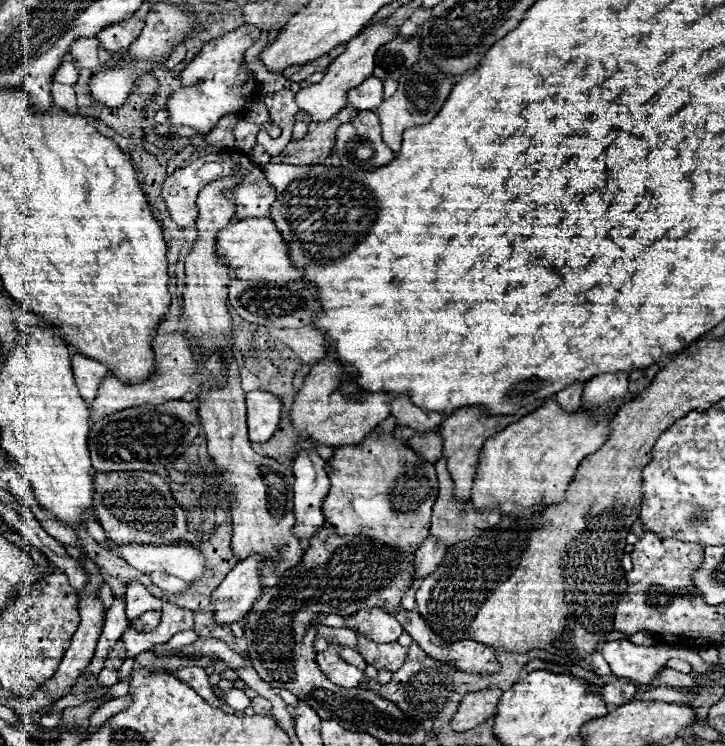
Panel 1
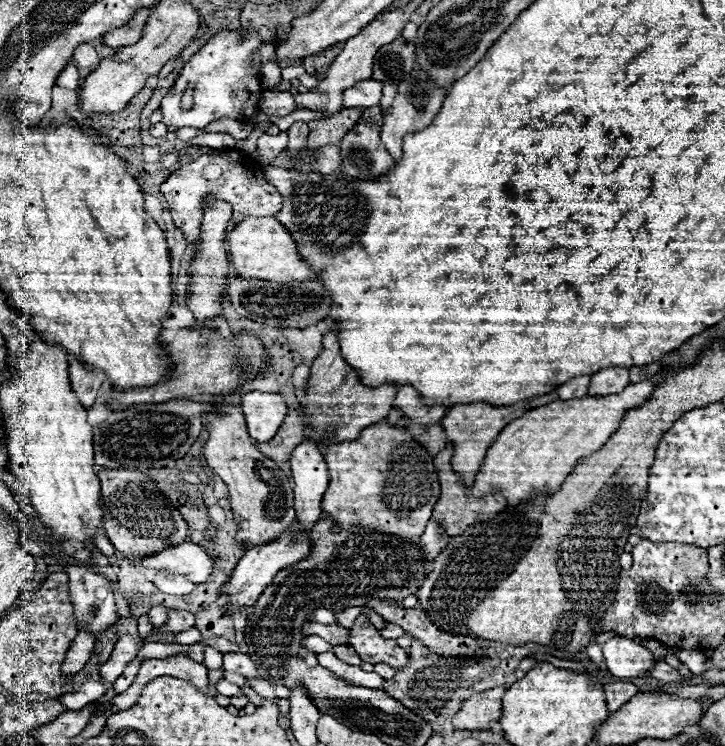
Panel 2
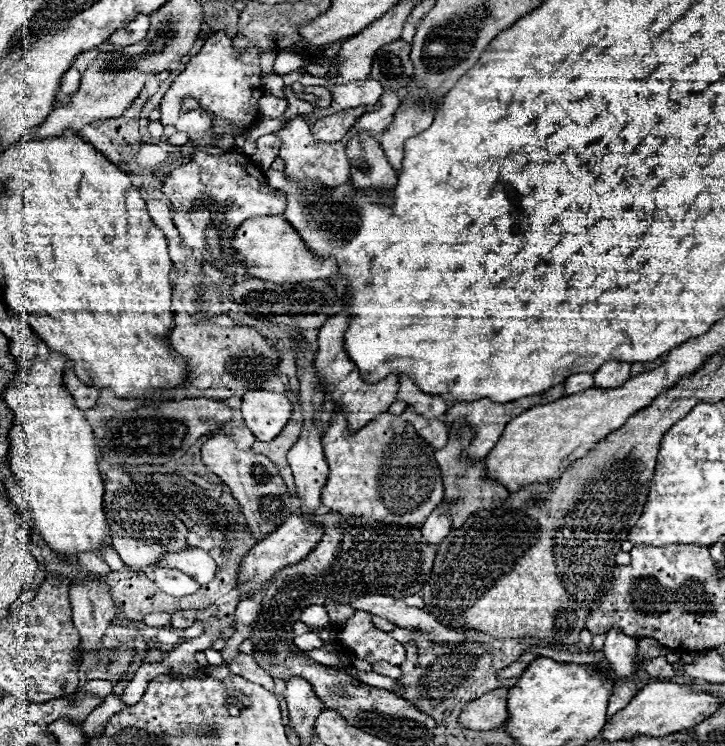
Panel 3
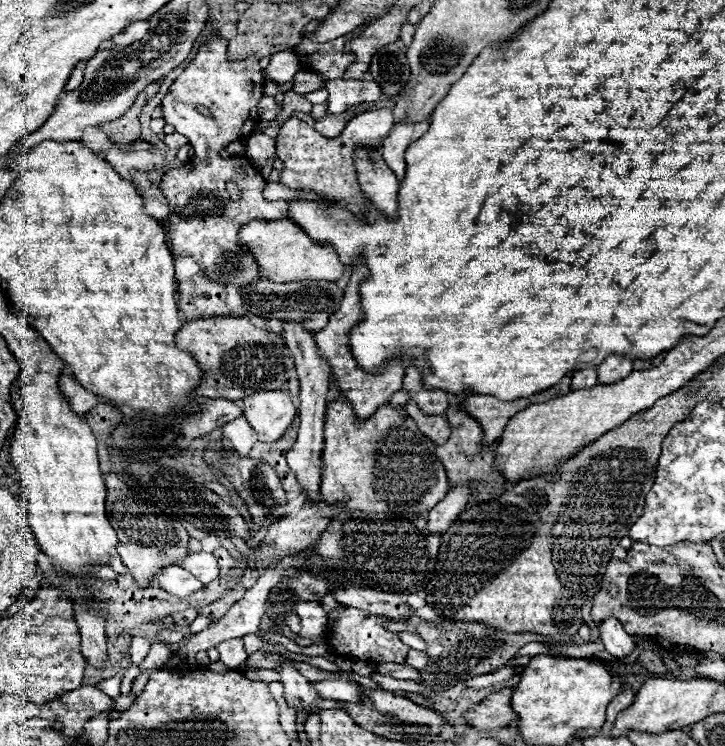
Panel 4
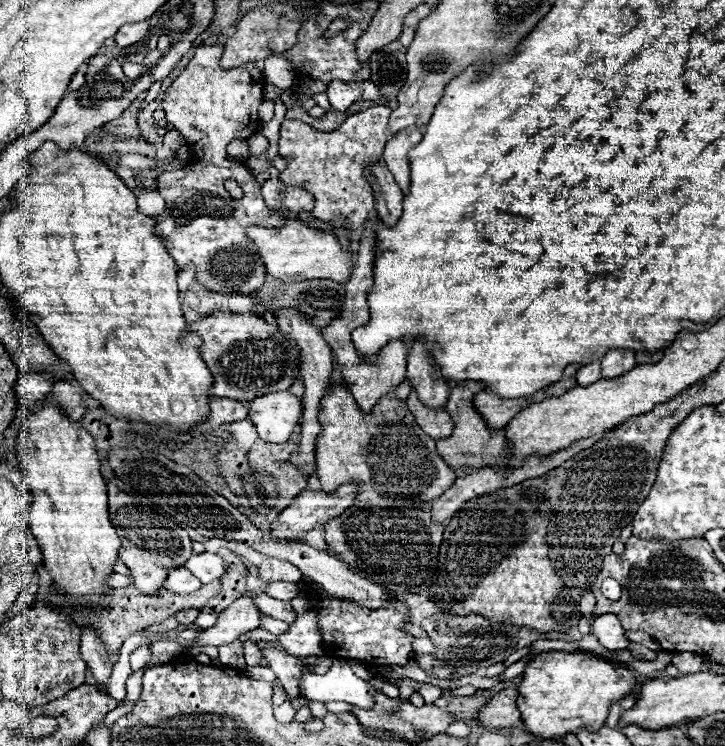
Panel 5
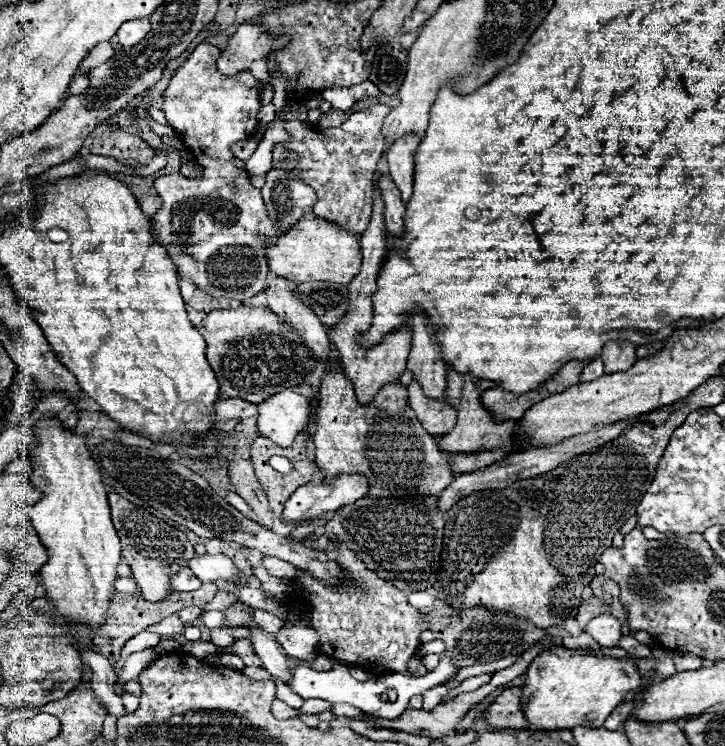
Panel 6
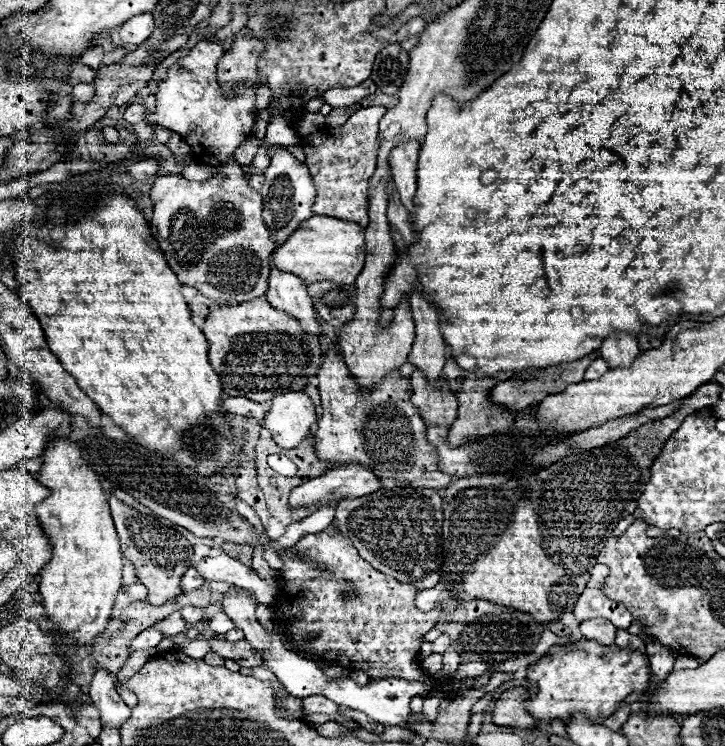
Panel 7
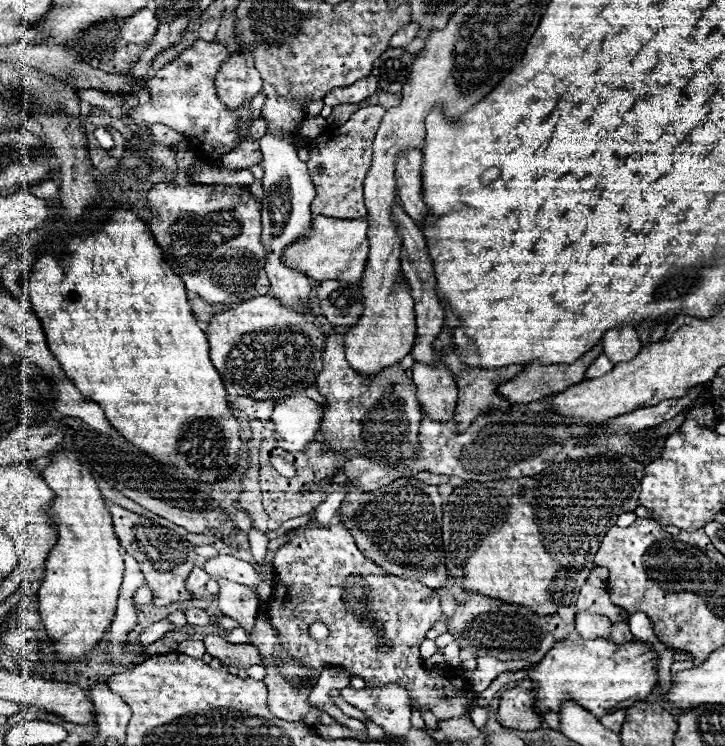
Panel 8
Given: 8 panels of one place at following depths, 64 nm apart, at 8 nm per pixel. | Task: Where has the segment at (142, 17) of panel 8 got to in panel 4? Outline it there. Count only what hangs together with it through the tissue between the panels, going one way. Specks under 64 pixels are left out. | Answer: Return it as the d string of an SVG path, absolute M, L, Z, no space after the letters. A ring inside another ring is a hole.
M144 20L144 22L132 22L120 34L112 36L112 42L116 46L122 46L124 48L124 46L130 46L130 44L142 40L146 36L146 32L148 32L148 20Z

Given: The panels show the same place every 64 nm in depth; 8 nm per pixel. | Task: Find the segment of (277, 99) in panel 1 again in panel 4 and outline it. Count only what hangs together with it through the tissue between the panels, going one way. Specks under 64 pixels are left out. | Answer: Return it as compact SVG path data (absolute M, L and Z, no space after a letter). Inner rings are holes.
M264 96L258 104L258 114L262 120L274 120L282 110L282 104L278 104L272 96ZM253 134L248 138L248 152L246 152L246 156L258 168L262 168L270 158L274 158L275 151L275 141L266 134Z

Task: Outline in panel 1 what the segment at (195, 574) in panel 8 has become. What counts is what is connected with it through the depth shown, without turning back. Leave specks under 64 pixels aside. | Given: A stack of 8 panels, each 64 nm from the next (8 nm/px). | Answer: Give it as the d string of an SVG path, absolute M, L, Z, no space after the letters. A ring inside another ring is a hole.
M152 572L152 574L150 574L150 580L152 580L158 588L162 588L162 590L166 590L166 592L170 592L170 594L174 594L174 592L184 592L184 590L188 588L188 582L176 578L176 576L170 576L170 574L166 574L166 572Z

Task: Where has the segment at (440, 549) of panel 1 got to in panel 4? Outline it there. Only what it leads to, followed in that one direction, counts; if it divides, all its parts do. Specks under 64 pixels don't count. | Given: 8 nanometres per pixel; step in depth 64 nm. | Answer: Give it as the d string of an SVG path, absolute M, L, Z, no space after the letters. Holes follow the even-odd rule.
M460 486L460 488L450 490L446 494L446 498L430 510L428 532L430 534L444 534L444 530L448 530L448 526L452 526L452 522L456 522L456 516L466 506L470 494L472 494L470 486Z

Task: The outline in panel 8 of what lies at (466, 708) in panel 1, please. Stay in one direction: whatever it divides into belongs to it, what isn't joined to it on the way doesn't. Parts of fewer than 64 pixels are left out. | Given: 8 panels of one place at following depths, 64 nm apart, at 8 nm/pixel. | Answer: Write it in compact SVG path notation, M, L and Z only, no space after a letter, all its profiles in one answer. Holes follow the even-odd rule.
M518 686L512 690L506 690L500 698L496 718L502 726L506 728L516 728L516 730L538 730L540 728L540 716L532 708L532 692Z

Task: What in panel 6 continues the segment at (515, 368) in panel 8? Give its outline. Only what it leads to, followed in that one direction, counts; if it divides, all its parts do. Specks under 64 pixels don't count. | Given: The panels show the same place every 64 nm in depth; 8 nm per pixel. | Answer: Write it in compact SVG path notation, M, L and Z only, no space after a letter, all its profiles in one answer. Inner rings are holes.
M448 370L448 388L446 388L446 400L452 404L452 408L458 410L458 422L454 426L454 430L446 436L442 436L438 440L438 446L442 452L446 454L470 454L476 450L512 450L512 426L514 422L494 422L492 416L484 410L484 406L480 404L480 394L488 388L492 388L494 382L486 382L486 380L478 380L474 376L466 376L466 374L458 374Z

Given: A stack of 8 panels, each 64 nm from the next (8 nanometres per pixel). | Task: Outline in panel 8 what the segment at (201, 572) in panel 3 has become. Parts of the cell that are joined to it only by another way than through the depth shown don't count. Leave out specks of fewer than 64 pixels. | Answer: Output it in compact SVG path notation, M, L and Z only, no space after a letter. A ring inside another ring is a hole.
M220 554L216 558L206 560L202 564L202 568L210 574L210 578L228 578L228 580L232 580L236 584L244 584L248 588L258 590L258 593L267 593L267 601L272 598L272 586L262 586L254 566L244 562L244 560Z

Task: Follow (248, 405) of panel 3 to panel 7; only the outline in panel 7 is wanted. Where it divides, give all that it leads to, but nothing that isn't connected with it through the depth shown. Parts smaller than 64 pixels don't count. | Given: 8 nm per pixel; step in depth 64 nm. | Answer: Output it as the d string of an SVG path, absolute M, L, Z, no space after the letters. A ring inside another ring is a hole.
M286 392L270 400L262 426L270 430L274 442L280 448L296 448L306 436L310 436L310 426L316 422L316 412L312 400L304 392Z

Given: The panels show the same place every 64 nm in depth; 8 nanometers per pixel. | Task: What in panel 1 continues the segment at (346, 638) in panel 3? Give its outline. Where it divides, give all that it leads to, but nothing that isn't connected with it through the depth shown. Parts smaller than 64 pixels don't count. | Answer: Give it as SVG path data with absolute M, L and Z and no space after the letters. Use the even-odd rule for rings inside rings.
M358 636L358 646L362 658L374 666L376 670L388 670L388 672L398 672L406 658L406 648L400 646L398 642L388 642L388 644L376 644L364 636Z

